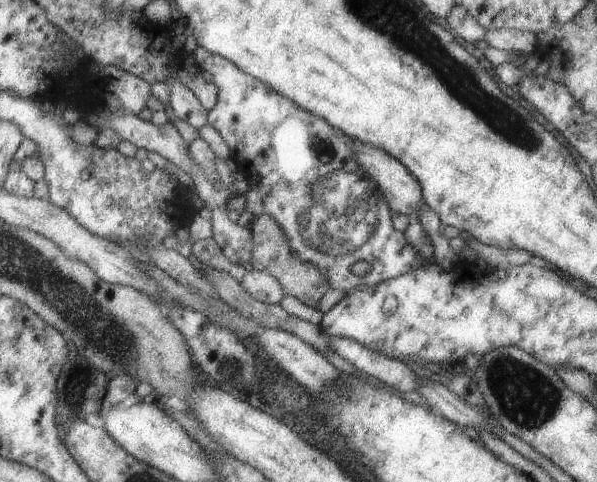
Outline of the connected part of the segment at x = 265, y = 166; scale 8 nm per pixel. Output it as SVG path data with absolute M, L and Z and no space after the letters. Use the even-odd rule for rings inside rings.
M198 46L192 58L202 72L210 72L212 82L218 88L218 102L208 112L208 126L212 126L226 142L230 160L236 164L238 172L242 172L246 180L258 188L264 212L282 226L290 248L298 254L298 258L302 258L302 262L310 262L320 268L324 278L330 282L330 290L348 292L356 286L374 286L384 280L414 272L426 264L416 248L408 244L404 232L392 228L388 202L380 198L370 182L356 172L358 164L352 156L352 138L348 134L336 130L324 118L318 118L316 114L296 106L268 84L244 74L222 56L210 54ZM328 174L350 174L350 194L354 198L352 204L356 214L370 212L376 218L370 238L354 252L346 252L342 256L314 250L306 246L304 238L300 236L298 218L316 204L312 186L322 178L328 178Z

